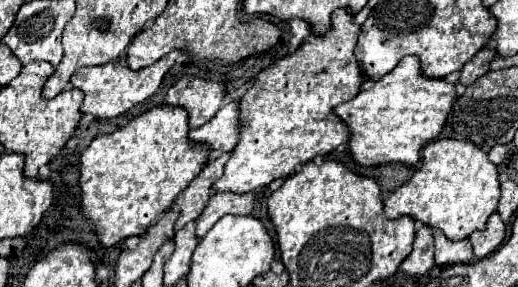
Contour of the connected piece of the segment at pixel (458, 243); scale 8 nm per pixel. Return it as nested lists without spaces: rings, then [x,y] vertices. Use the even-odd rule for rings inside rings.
[[[433,228],[433,236],[435,236],[435,262],[441,264],[457,264],[457,262],[471,262],[473,256],[473,248],[469,238],[463,240],[449,240],[445,234],[441,234],[441,230]]]

